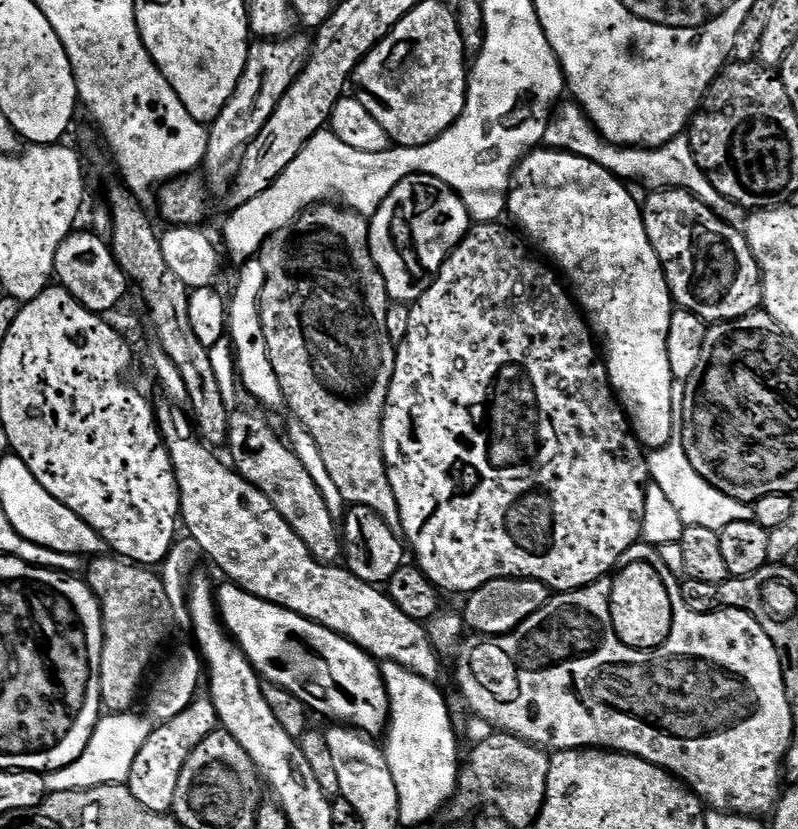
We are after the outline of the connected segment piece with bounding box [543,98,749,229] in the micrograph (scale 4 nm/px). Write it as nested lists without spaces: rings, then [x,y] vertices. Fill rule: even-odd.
[[[568,98],[553,108],[550,118],[546,122],[543,147],[578,154],[578,158],[590,158],[590,162],[598,162],[598,166],[602,166],[602,170],[610,170],[610,174],[614,174],[629,186],[641,184],[642,187],[648,188],[647,190],[678,188],[682,192],[688,192],[692,196],[697,196],[707,208],[712,209],[732,228],[743,229],[744,223],[748,221],[749,213],[745,208],[730,198],[718,194],[718,190],[714,190],[710,178],[700,169],[694,158],[694,150],[690,146],[687,135],[675,136],[670,142],[657,148],[639,146],[625,148],[619,144],[610,144],[582,110],[582,106]]]

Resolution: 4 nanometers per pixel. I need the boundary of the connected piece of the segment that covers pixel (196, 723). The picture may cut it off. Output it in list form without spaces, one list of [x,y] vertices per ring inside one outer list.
[[[197,698],[173,720],[157,723],[142,750],[138,750],[138,758],[134,758],[134,766],[128,775],[127,785],[134,798],[138,798],[146,810],[171,813],[174,794],[178,794],[178,778],[182,778],[186,762],[198,745],[217,728],[216,707],[208,698]]]

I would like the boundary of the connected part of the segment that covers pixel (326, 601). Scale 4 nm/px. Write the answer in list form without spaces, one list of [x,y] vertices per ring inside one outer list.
[[[168,402],[163,403],[155,405],[156,422],[160,425],[160,436],[164,439],[166,450],[170,454],[170,462],[178,478],[180,519],[183,527],[185,529],[188,527],[187,535],[195,542],[199,542],[203,555],[207,558],[209,556],[228,575],[225,577],[242,590],[334,630],[339,636],[345,636],[350,642],[354,642],[363,652],[367,652],[377,661],[390,660],[386,662],[408,667],[420,676],[435,681],[442,660],[428,640],[427,627],[421,621],[402,614],[402,610],[394,606],[387,591],[381,590],[377,585],[362,582],[362,578],[348,571],[347,567],[323,564],[314,559],[310,550],[306,550],[306,542],[302,542],[302,538],[294,534],[290,522],[286,522],[286,518],[282,518],[282,514],[274,510],[274,502],[270,502],[270,498],[266,498],[262,490],[246,482],[246,478],[242,478],[235,467],[227,463],[224,465],[212,453],[215,451],[198,435],[189,413],[180,410],[175,416],[172,413],[173,405]]]

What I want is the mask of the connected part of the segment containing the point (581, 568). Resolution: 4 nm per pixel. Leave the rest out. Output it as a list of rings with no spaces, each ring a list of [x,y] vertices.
[[[500,222],[491,224],[473,223],[469,227],[468,235],[448,255],[448,259],[445,260],[444,265],[440,268],[439,274],[425,288],[422,298],[418,298],[415,304],[411,305],[410,330],[396,350],[396,369],[394,370],[394,378],[390,382],[390,394],[386,398],[386,410],[384,411],[384,421],[382,422],[384,461],[388,467],[388,477],[390,478],[390,486],[394,490],[394,498],[398,502],[400,528],[402,529],[403,537],[406,539],[411,553],[413,550],[416,554],[416,557],[414,557],[415,563],[424,571],[426,578],[445,593],[463,592],[463,594],[469,594],[495,579],[510,579],[512,577],[536,579],[538,582],[549,586],[556,586],[556,583],[560,580],[560,572],[568,572],[567,587],[569,589],[584,588],[587,584],[592,584],[595,580],[600,580],[608,575],[612,567],[620,563],[622,554],[626,554],[626,550],[630,550],[630,546],[634,546],[642,537],[642,518],[646,510],[646,490],[650,483],[648,458],[645,449],[641,448],[635,436],[632,435],[632,425],[628,423],[628,416],[621,408],[615,392],[612,391],[612,384],[608,381],[608,365],[604,363],[601,353],[598,351],[594,333],[584,313],[580,311],[575,299],[570,295],[569,289],[562,283],[561,277],[543,259],[540,259],[541,261],[535,260],[520,245],[521,237],[511,227],[509,227],[510,229],[503,228],[502,225],[503,223]]]

